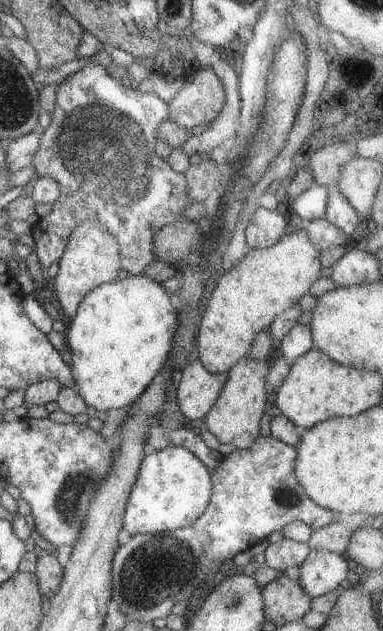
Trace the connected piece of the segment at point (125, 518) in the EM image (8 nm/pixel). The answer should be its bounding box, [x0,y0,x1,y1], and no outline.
[121,447,211,537]

